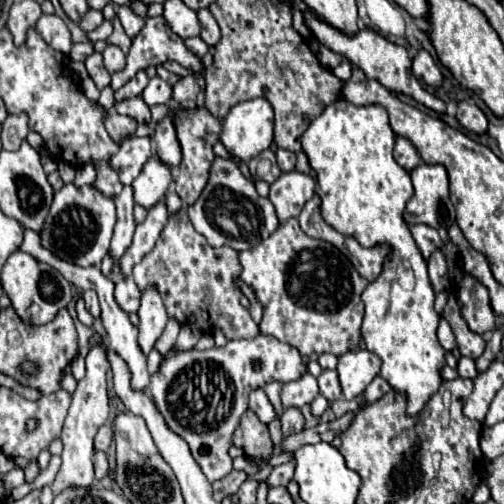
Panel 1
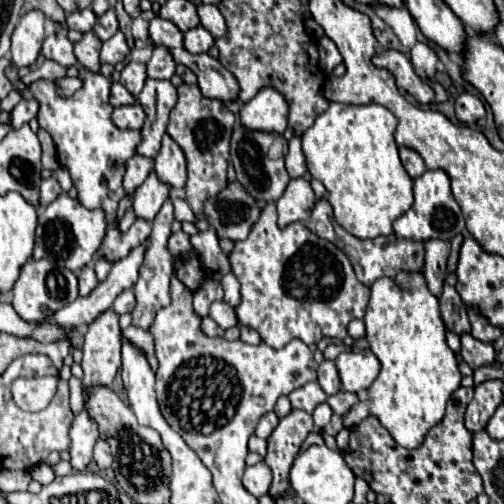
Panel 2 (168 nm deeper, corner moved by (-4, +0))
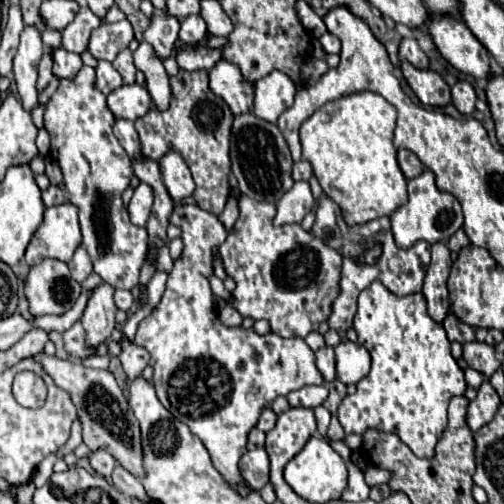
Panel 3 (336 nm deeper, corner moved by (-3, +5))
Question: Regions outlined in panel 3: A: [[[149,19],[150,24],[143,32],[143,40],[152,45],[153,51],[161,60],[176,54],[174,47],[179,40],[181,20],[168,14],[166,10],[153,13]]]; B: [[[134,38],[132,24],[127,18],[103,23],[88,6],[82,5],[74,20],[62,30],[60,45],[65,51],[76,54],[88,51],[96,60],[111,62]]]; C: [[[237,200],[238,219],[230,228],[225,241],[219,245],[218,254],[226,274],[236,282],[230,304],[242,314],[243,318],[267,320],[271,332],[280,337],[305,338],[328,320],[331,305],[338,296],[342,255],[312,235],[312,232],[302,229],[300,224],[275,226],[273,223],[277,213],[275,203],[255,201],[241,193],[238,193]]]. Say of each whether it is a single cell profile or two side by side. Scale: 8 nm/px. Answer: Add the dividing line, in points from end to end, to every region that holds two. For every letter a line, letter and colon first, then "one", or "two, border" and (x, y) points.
A: one
B: two, border (102, 23), (90, 33), (86, 46), (87, 50)
C: one

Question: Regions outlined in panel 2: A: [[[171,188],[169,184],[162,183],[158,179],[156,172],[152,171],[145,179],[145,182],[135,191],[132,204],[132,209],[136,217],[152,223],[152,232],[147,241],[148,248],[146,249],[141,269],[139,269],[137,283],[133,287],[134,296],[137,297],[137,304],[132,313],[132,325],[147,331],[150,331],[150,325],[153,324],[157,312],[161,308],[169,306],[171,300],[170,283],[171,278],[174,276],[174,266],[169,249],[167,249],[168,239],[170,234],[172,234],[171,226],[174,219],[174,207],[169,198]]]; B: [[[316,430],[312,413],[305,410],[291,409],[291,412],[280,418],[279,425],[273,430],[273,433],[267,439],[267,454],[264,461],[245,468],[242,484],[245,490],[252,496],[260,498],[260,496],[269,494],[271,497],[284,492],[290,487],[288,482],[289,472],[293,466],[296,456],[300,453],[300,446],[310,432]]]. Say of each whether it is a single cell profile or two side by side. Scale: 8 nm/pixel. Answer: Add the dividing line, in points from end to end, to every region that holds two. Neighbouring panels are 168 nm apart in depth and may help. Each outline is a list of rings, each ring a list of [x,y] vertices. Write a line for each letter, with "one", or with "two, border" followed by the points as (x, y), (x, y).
A: two, border (169, 199), (153, 216), (152, 222)
B: two, border (264, 461), (271, 472), (268, 493)

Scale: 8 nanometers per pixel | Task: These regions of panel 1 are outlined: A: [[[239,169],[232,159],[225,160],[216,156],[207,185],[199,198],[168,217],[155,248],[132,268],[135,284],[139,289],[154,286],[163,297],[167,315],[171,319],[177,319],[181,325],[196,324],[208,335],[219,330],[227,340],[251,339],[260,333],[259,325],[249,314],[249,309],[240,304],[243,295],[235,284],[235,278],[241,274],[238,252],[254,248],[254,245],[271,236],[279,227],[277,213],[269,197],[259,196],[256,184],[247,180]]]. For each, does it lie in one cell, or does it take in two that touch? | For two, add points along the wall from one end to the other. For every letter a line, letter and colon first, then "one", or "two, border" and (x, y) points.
A: two, border (185, 206), (185, 214), (188, 219), (210, 244), (214, 246), (230, 246), (238, 251)

